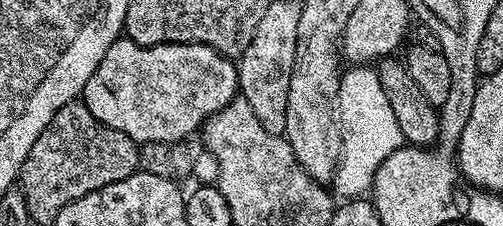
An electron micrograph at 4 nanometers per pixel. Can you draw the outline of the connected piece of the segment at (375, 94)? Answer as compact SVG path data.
M356 66L356 76L352 76L352 92L348 92L348 84L342 85L344 96L336 96L342 154L332 175L330 188L337 197L360 198L371 193L378 166L402 146L402 137L394 110L390 110L390 102L386 102L386 94L380 88L380 79L375 70L368 66Z

